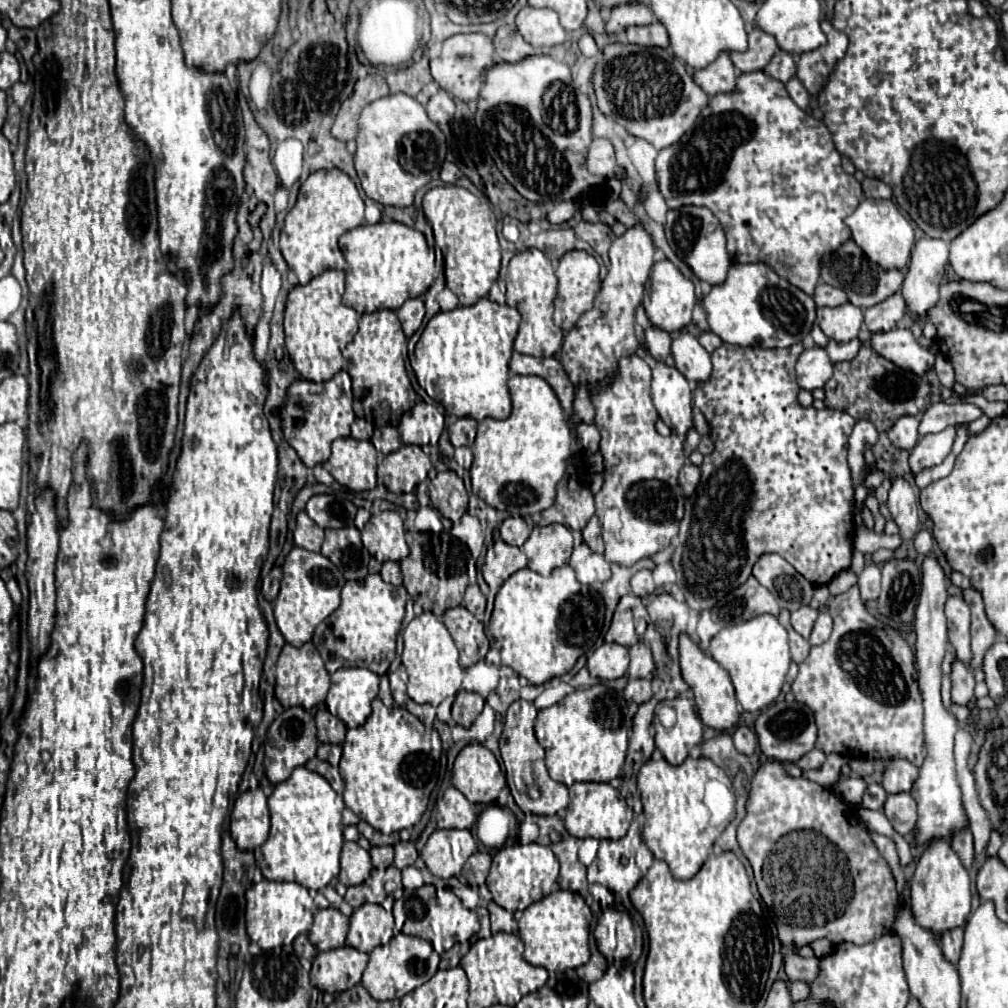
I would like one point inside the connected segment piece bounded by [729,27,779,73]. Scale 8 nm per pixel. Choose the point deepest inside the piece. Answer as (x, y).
(762, 46)

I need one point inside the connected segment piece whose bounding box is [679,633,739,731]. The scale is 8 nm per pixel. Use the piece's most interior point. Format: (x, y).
(714, 695)

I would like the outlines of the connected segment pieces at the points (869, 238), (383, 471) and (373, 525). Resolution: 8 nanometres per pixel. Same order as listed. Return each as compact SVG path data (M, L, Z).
M863 199L859 207L845 219L853 231L853 241L865 251L865 255L883 269L903 269L909 263L915 233L905 215L889 199Z
M403 445L389 453L379 465L378 484L383 484L395 495L403 495L424 481L431 468L432 462L421 447Z
M381 511L373 515L361 531L363 545L377 561L401 561L409 555L405 543L403 519L395 511Z

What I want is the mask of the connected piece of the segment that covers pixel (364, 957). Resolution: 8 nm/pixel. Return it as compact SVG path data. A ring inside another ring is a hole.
M339 947L317 953L311 969L313 987L327 993L341 993L361 981L369 955L353 947Z

